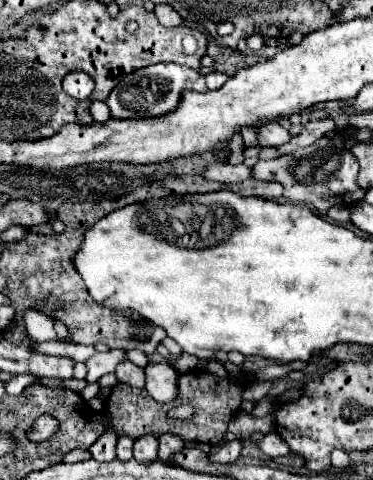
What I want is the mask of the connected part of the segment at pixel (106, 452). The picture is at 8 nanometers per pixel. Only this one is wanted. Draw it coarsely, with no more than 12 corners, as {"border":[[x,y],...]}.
{"border":[[107,428],[89,452],[97,462],[115,460],[117,434]]}

